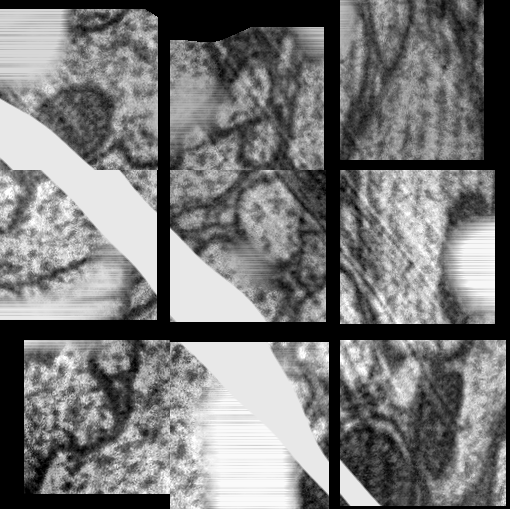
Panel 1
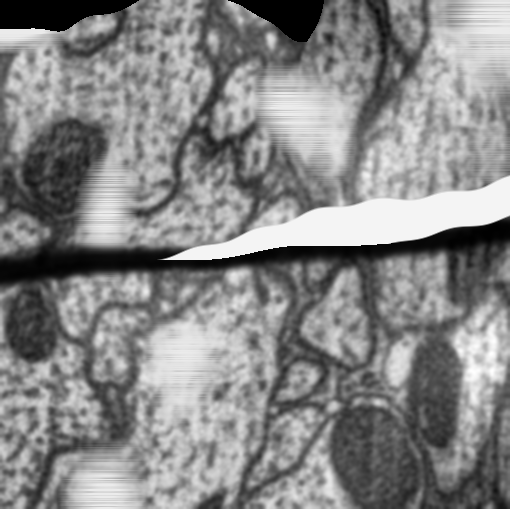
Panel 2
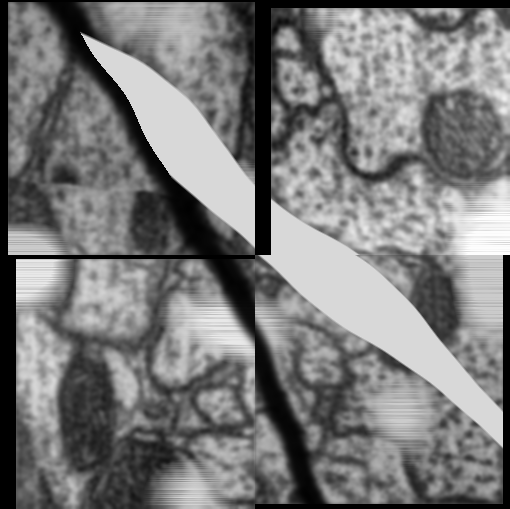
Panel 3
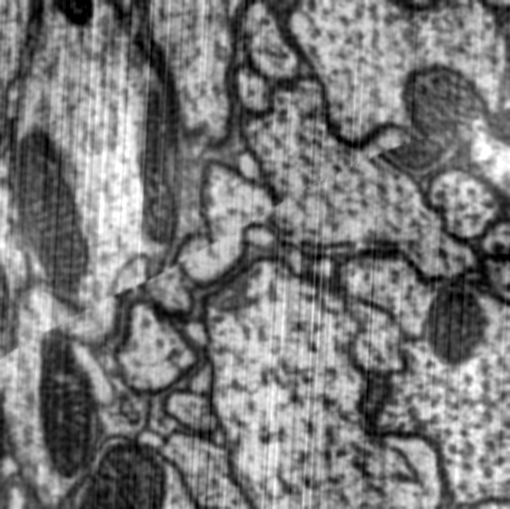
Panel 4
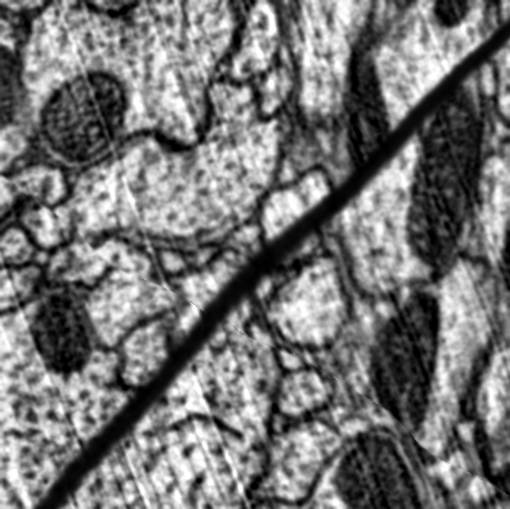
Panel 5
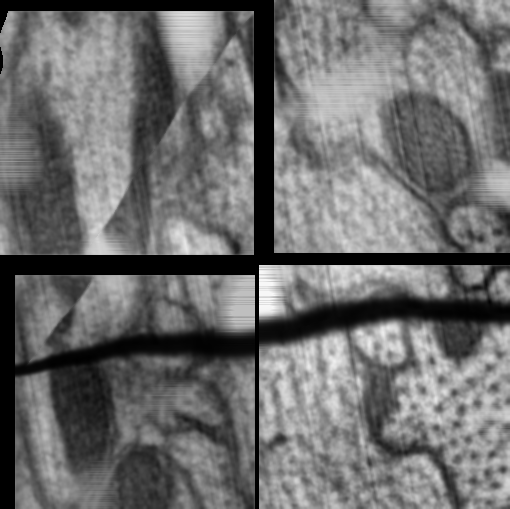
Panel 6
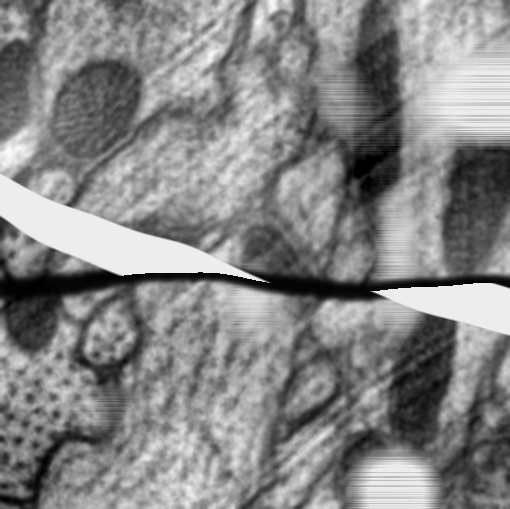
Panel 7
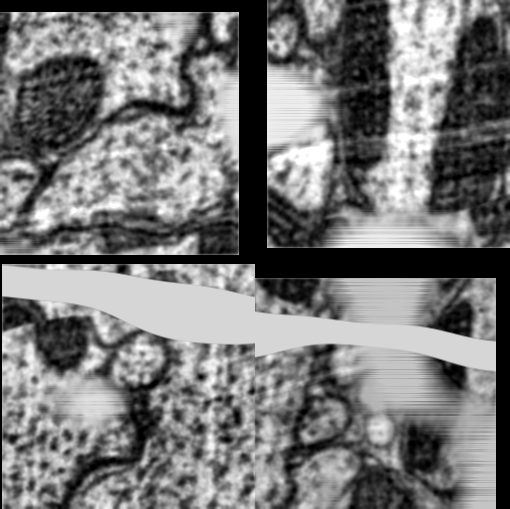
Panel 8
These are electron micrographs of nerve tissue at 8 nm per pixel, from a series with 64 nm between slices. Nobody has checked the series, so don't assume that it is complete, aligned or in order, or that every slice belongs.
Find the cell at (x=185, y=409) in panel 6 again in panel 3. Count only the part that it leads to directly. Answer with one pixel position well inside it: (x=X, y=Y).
(x=219, y=404)

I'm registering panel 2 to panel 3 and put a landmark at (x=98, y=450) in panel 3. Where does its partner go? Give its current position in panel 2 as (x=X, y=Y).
(x=421, y=417)

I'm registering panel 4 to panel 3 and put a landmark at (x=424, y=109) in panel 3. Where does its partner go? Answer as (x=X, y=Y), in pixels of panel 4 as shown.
(x=408, y=89)

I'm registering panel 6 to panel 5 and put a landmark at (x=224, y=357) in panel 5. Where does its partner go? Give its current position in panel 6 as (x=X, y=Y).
(x=264, y=364)

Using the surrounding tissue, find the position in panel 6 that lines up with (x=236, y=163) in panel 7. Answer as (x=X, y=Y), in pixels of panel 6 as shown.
(x=285, y=202)

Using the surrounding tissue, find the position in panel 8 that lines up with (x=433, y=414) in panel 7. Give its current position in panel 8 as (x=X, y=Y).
(x=443, y=453)

